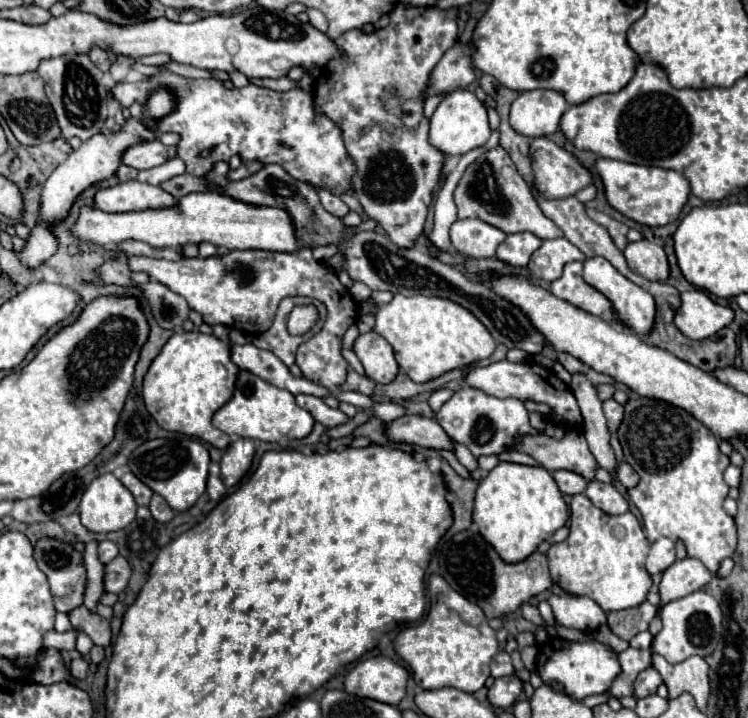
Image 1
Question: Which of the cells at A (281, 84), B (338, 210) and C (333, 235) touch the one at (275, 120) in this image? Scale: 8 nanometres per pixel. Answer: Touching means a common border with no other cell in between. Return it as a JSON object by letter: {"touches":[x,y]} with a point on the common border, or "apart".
{"A":{"touches":[271,89]},"B":{"touches":[327,189]},"C":{"touches":[289,173]}}

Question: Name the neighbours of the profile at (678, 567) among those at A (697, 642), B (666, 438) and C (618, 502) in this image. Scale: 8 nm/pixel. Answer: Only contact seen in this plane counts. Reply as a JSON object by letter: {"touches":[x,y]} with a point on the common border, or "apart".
{"A":{"touches":[681,597]},"B":{"touches":[701,563]},"C":"apart"}

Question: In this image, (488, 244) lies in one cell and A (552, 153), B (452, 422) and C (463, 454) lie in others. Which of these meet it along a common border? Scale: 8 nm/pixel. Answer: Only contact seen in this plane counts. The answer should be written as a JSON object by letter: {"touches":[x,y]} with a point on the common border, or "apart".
{"A":"apart","B":"apart","C":"apart"}

